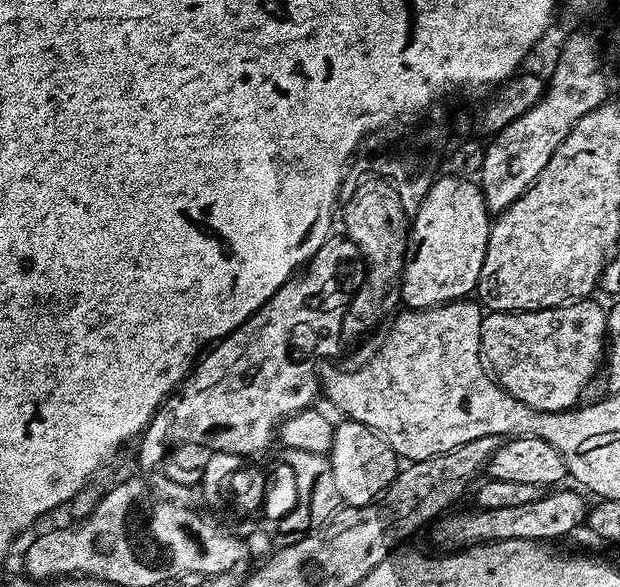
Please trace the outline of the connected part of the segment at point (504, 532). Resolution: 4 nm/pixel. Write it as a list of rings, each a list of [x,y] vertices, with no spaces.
[[[562,489],[545,494],[540,501],[532,501],[532,505],[515,505],[508,509],[488,511],[473,509],[474,511],[462,511],[459,515],[447,514],[437,520],[438,528],[434,531],[434,539],[442,543],[441,550],[446,553],[457,553],[472,547],[480,547],[483,543],[532,541],[545,544],[550,541],[546,539],[562,539],[565,535],[572,534],[581,523],[583,526],[587,522],[588,502],[586,503],[587,496],[581,490],[558,490]]]

